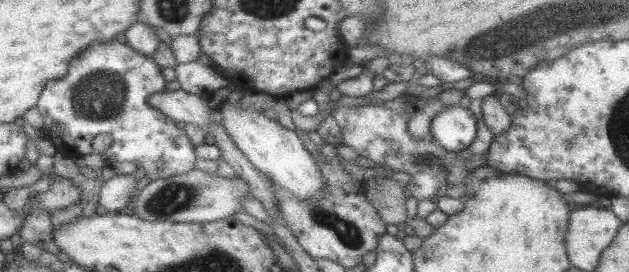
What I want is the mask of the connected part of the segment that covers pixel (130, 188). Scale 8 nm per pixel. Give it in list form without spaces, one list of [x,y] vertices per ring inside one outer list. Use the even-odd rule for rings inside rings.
[[[140,174],[114,175],[101,190],[101,205],[107,212],[118,213],[130,202],[130,196],[137,194],[136,186]]]

